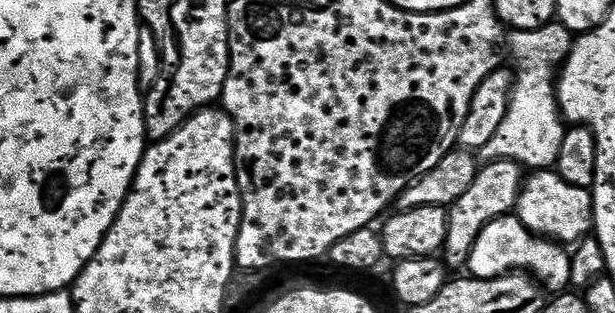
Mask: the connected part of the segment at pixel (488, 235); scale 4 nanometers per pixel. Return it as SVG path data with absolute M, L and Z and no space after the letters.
M514 214L488 222L488 226L480 230L476 246L472 246L469 275L476 280L491 280L523 270L538 278L546 276L544 288L547 293L562 294L571 287L570 252L563 245L530 232Z

